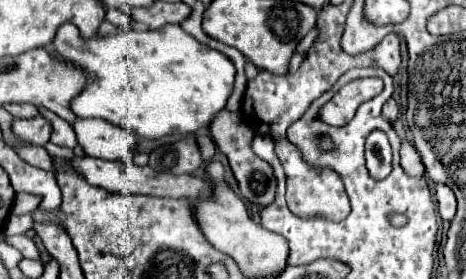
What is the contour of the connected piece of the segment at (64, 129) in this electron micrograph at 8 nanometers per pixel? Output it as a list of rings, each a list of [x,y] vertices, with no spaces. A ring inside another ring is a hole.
[[[40,109],[40,113],[42,113],[42,115],[52,123],[52,127],[54,127],[54,131],[52,131],[52,139],[50,139],[54,145],[68,147],[68,149],[74,149],[74,147],[78,145],[78,141],[76,141],[76,133],[74,133],[74,129],[72,129],[70,123],[62,121],[58,115],[54,115],[54,113],[46,111],[46,109]]]

